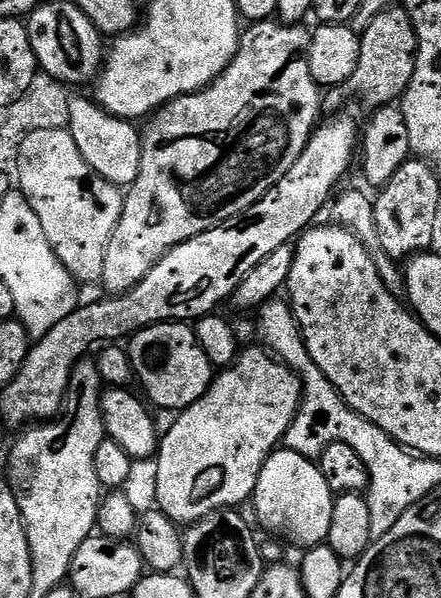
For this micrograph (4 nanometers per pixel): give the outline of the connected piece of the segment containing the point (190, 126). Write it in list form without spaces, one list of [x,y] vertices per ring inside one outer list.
[[[266,21],[246,26],[241,41],[237,44],[235,57],[229,62],[227,69],[220,77],[214,79],[202,91],[196,91],[190,95],[180,95],[179,98],[171,100],[148,120],[148,123],[150,122],[149,128],[144,128],[141,136],[139,177],[135,177],[133,184],[124,192],[123,213],[119,217],[119,225],[115,225],[115,233],[111,233],[111,241],[107,245],[107,257],[103,261],[103,277],[100,286],[106,287],[106,292],[109,295],[122,295],[135,289],[135,285],[139,285],[139,281],[143,281],[143,277],[147,277],[147,273],[151,273],[153,266],[169,250],[178,247],[183,241],[187,241],[191,237],[199,237],[199,233],[236,220],[239,213],[251,209],[251,205],[258,203],[285,176],[287,169],[291,169],[291,165],[295,165],[295,161],[299,161],[303,149],[309,144],[309,139],[318,126],[317,114],[323,111],[323,91],[311,77],[311,69],[309,68],[311,31],[310,28],[307,28],[308,26],[305,25],[290,25],[280,21]]]

